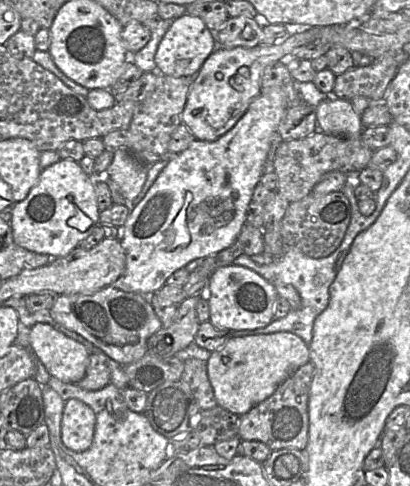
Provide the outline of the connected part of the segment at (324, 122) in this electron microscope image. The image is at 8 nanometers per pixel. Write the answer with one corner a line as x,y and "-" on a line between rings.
330,96
315,107
314,111
318,130
345,138
361,137
364,129
361,115
355,112
349,100

